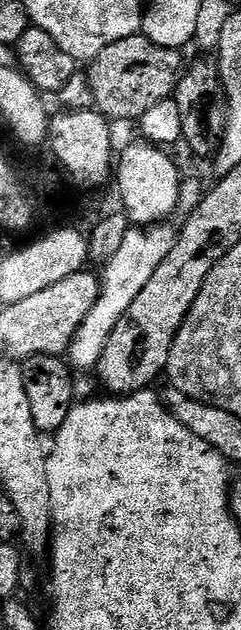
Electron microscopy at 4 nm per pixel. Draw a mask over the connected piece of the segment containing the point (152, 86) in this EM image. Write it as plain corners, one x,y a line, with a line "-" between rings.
142,33
133,37
125,37
125,41
113,41
113,45
101,49
101,53
90,64
89,82
94,110
104,115
108,121
116,121
115,119
139,120
142,115
149,113
149,109
153,109
153,105
174,96
175,87
179,84
179,76
185,70
185,62
183,63
183,59
179,55
182,54
176,48
157,45
153,41
149,41

